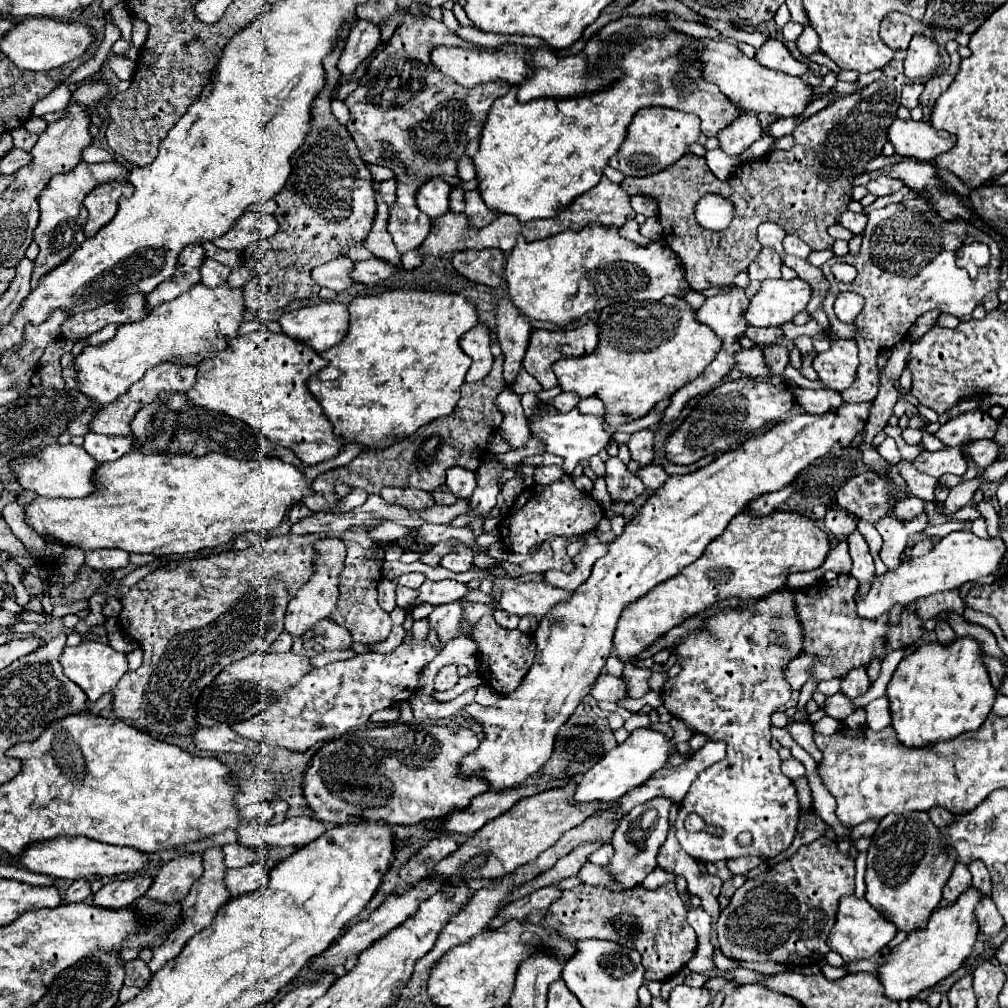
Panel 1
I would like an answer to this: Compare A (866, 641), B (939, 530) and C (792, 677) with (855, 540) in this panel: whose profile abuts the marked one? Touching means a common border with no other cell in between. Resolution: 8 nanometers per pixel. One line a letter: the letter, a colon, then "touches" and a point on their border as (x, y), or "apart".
A: touches (858, 582)
B: apart
C: apart

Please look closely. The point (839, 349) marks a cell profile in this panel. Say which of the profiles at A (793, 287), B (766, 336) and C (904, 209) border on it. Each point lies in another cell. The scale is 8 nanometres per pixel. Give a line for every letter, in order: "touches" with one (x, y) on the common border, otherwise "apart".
A: apart
B: apart
C: touches (858, 359)

